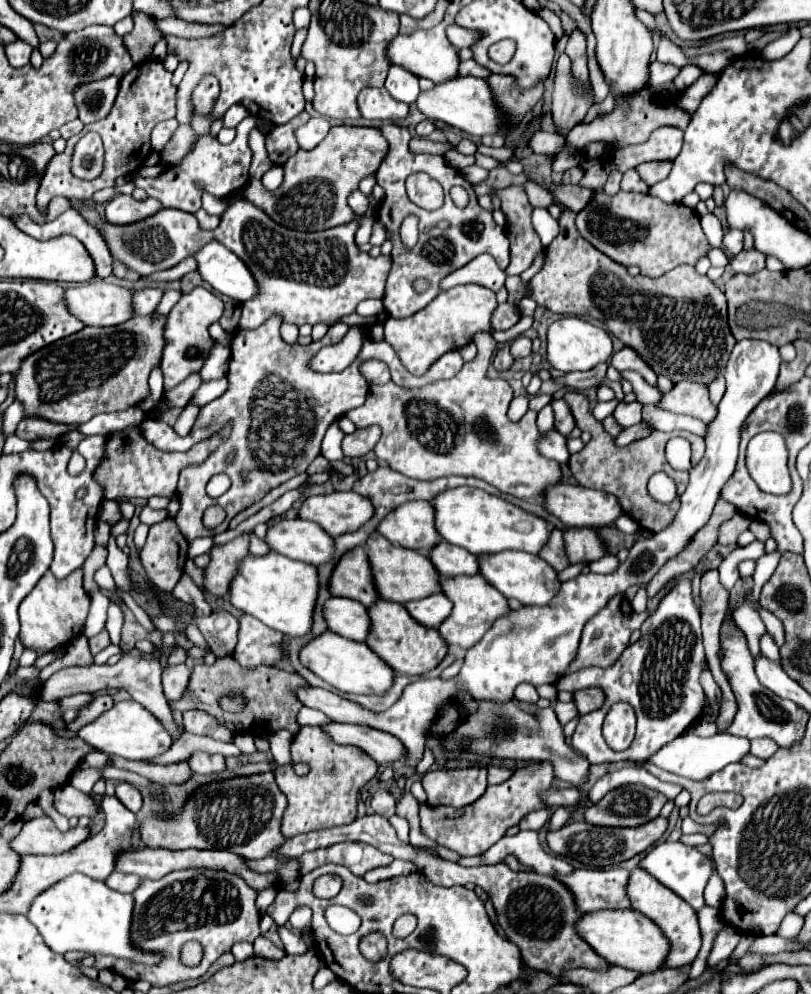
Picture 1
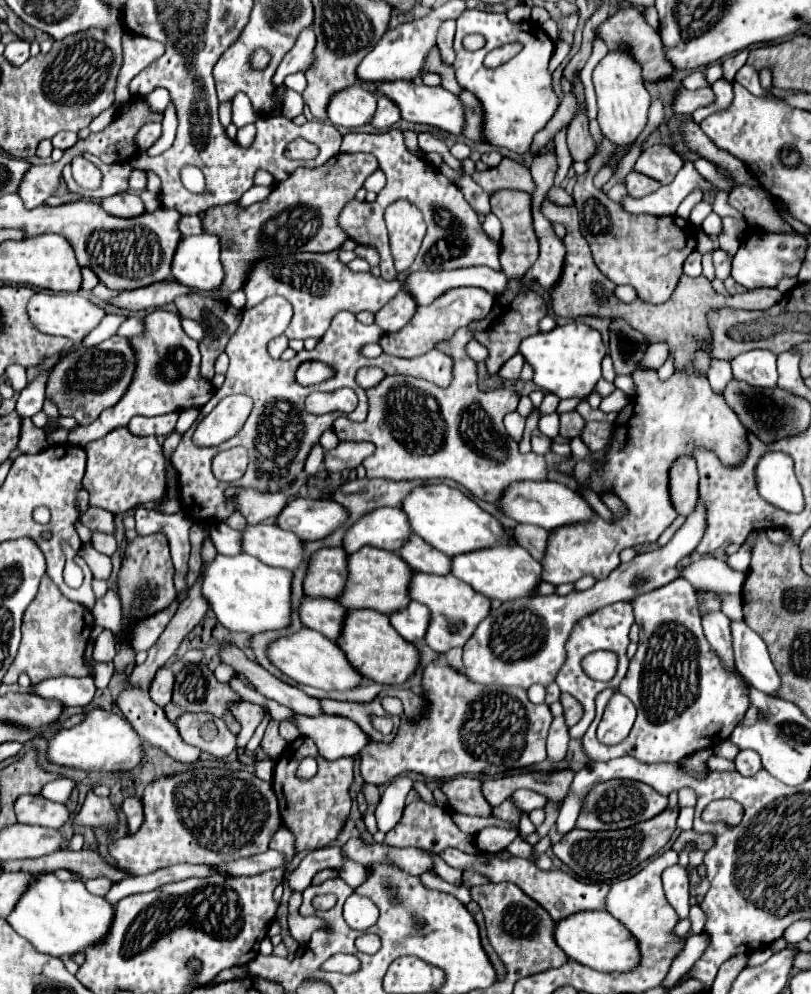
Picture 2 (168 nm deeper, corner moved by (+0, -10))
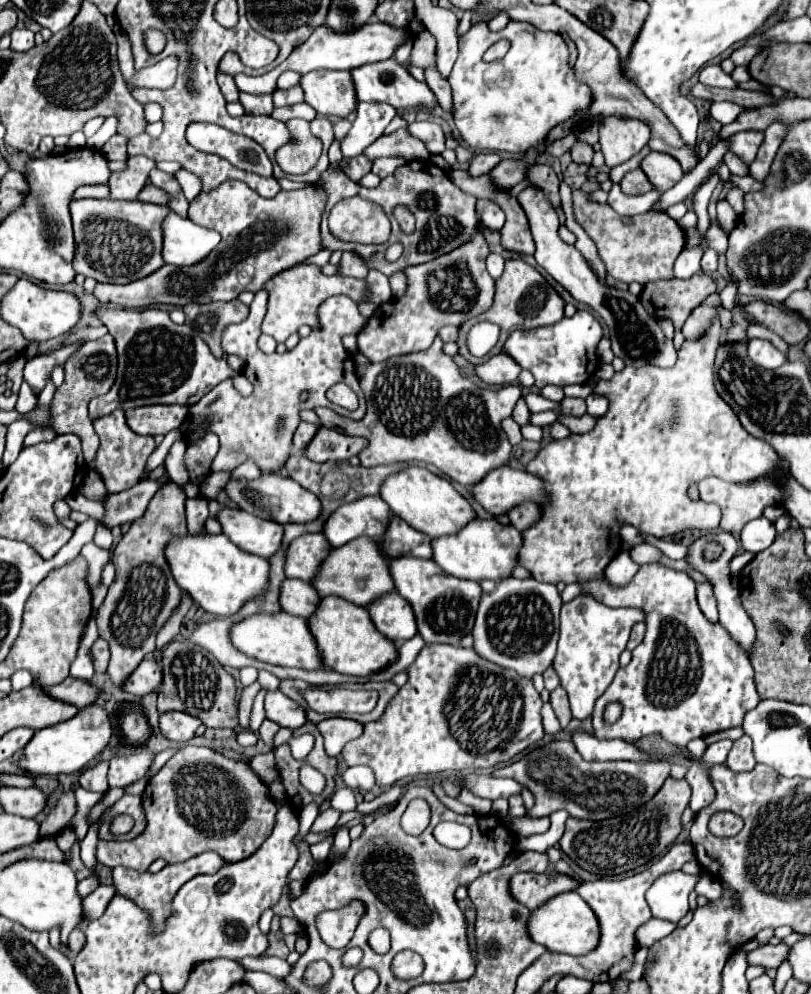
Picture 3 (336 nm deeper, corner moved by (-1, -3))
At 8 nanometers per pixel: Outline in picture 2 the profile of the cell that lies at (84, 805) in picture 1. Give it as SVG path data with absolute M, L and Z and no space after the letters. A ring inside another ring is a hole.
M24 794L14 800L14 812L22 824L38 824L58 830L70 816L68 808L58 802L50 802L40 794Z

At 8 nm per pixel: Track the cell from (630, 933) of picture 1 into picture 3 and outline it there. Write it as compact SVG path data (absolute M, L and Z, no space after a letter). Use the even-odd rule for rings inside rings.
M561 893L553 899L549 899L543 907L535 909L531 919L529 919L529 935L545 945L549 951L553 953L567 953L567 955L587 955L589 951L593 951L597 947L599 941L599 923L597 923L597 915L593 915L593 909L575 893Z

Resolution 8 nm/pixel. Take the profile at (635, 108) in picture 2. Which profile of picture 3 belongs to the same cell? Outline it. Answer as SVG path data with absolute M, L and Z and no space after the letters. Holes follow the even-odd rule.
M609 115L601 119L599 143L605 163L615 167L637 155L649 141L649 127L639 119Z

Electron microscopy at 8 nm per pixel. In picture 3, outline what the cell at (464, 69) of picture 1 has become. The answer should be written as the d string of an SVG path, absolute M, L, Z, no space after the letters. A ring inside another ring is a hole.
M423 29L413 43L413 51L411 51L411 65L413 67L437 67L437 41L433 39L433 35Z

